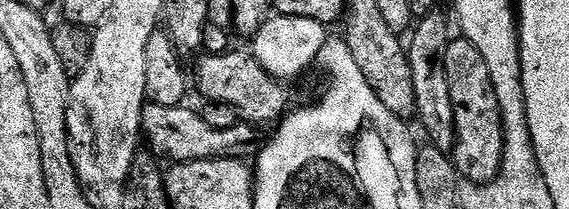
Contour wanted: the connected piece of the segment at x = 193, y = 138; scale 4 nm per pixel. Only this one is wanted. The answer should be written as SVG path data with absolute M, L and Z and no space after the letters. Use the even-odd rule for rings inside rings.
M150 102L143 106L142 135L150 151L160 157L168 156L171 162L188 164L191 160L225 160L228 158L254 157L260 151L261 139L256 125L237 123L229 130L213 130L198 111L188 106L161 106Z

